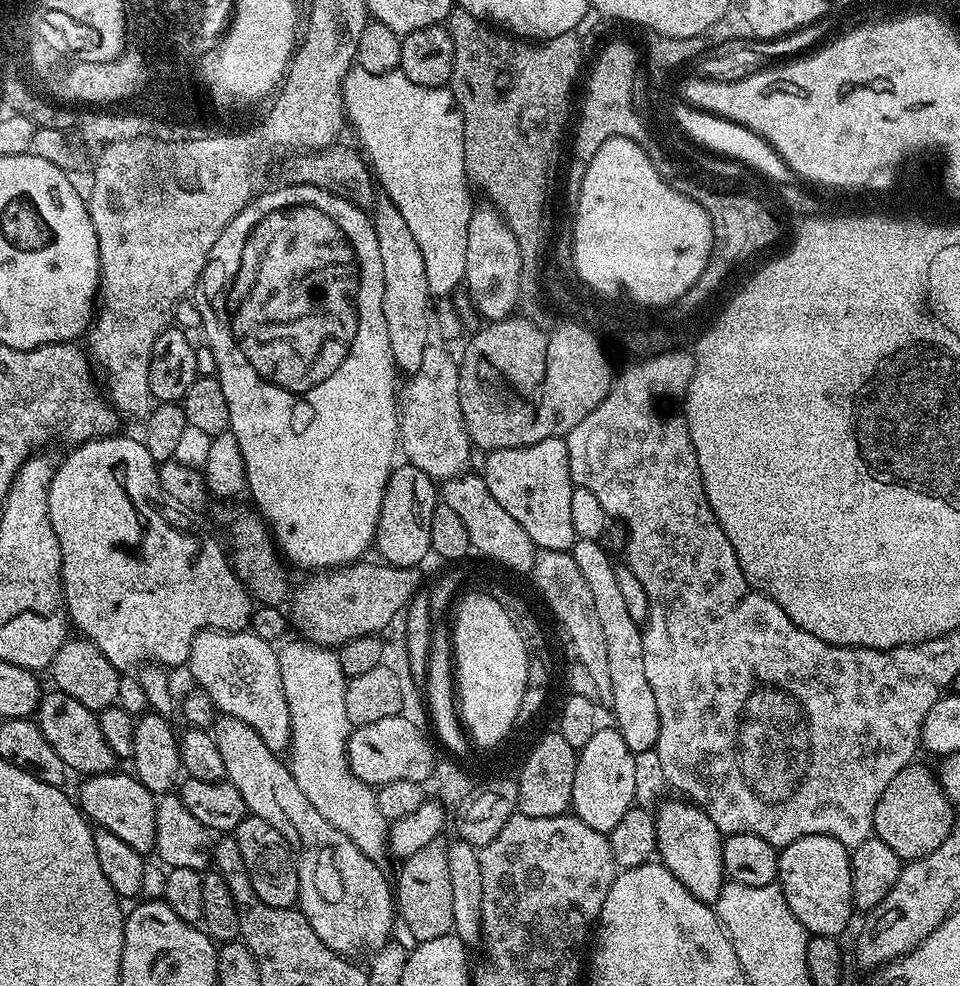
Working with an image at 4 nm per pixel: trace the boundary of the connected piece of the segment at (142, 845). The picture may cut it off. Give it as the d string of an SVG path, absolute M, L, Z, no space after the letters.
M117 770L97 776L89 776L83 782L85 784L80 788L78 807L96 828L104 828L110 834L115 834L117 838L122 838L122 842L126 842L126 846L138 850L141 854L151 853L155 849L157 797L150 790L146 790L146 786L142 786L142 782L136 779L135 775L128 773L127 776L123 770Z

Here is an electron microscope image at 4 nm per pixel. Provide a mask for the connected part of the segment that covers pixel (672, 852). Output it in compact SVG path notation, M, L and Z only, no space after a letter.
M665 799L654 812L659 863L666 865L670 874L674 874L674 878L678 878L678 882L682 882L682 886L694 894L694 898L703 904L715 905L726 883L722 862L724 836L701 808L683 799L675 799Z

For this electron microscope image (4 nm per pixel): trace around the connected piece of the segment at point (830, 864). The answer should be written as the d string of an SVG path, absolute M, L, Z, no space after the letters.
M807 836L798 838L798 842L790 842L785 848L779 849L778 883L786 898L786 906L794 910L794 918L802 922L802 926L814 936L839 937L840 932L848 928L852 920L854 905L852 903L852 857L850 850L838 838L829 836Z

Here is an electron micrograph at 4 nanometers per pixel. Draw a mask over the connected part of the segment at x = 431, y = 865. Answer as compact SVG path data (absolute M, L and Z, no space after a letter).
M441 838L428 843L409 860L399 865L400 877L394 880L394 899L399 919L410 926L417 944L430 942L430 938L442 938L452 932L454 922L453 896L450 886L449 841Z

